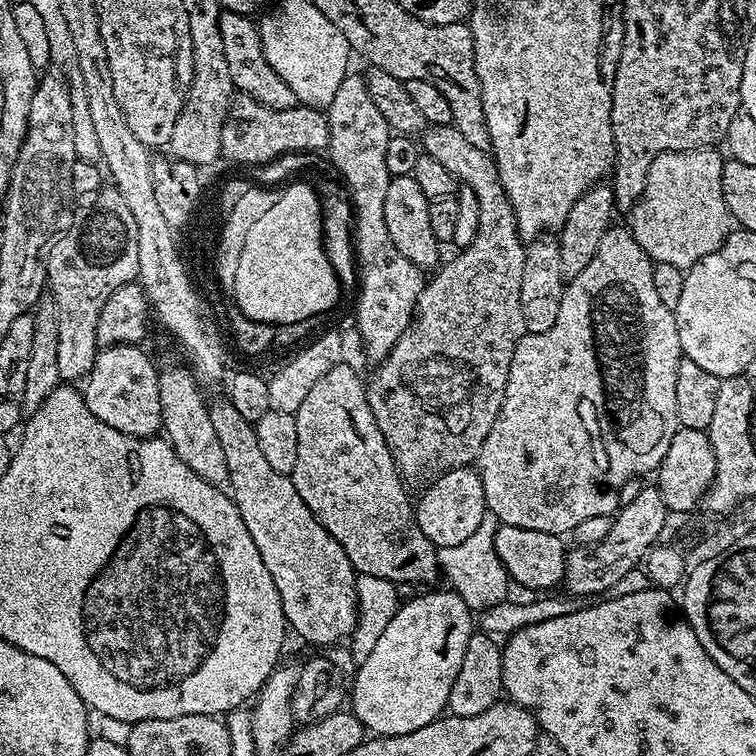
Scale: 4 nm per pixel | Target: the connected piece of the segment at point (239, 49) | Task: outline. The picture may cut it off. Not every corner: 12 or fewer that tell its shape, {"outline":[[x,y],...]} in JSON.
{"outline":[[221,11],[222,46],[241,93],[274,110],[297,107],[266,62],[257,21]]}

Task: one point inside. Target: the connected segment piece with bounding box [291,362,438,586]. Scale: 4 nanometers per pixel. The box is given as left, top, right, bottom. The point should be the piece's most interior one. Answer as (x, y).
(346, 473)

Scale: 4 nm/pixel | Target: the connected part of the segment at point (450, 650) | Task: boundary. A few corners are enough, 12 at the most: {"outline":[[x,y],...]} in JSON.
{"outline":[[405,599],[355,669],[350,711],[376,736],[445,715],[474,612]]}

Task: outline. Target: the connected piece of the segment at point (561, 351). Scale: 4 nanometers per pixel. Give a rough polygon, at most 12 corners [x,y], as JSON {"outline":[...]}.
{"outline":[[627,227],[514,346],[478,471],[563,537],[655,473],[676,313]]}

